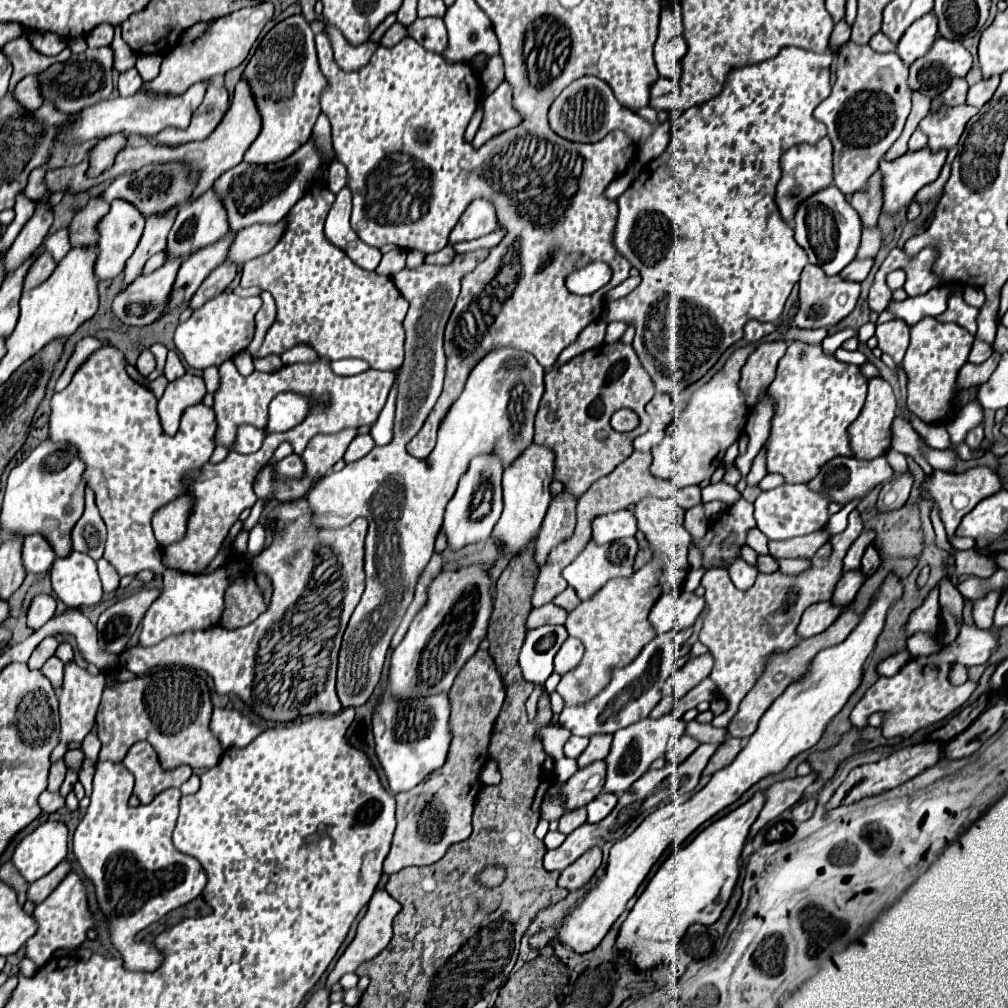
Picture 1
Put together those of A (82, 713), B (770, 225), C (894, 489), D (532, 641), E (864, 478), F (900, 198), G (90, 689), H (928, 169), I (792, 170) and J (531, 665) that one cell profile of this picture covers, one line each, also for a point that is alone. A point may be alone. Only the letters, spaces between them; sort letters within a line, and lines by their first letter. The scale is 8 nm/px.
A G
B
C
D J
E
F H
I

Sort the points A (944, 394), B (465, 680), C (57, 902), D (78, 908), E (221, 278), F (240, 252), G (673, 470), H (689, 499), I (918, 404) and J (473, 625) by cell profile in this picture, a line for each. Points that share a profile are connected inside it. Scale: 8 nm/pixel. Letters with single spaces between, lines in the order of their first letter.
A I
B
C D
E
F
G
H
J

